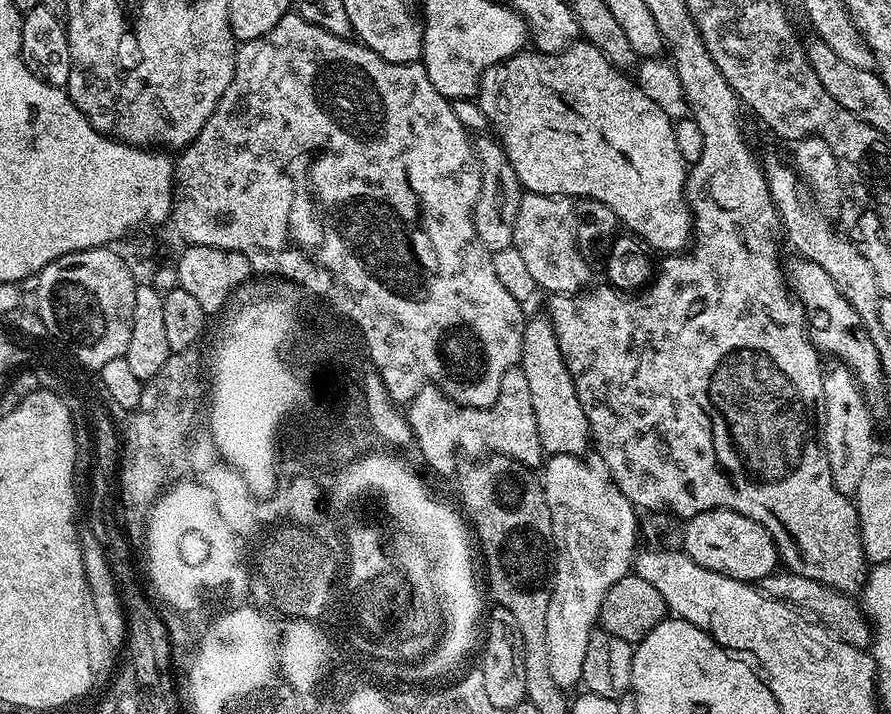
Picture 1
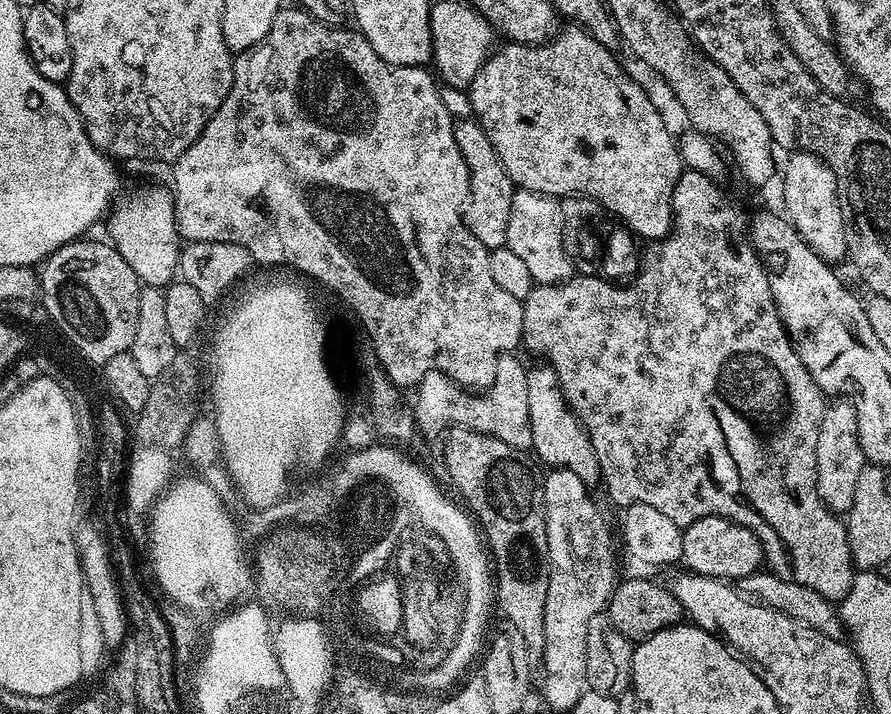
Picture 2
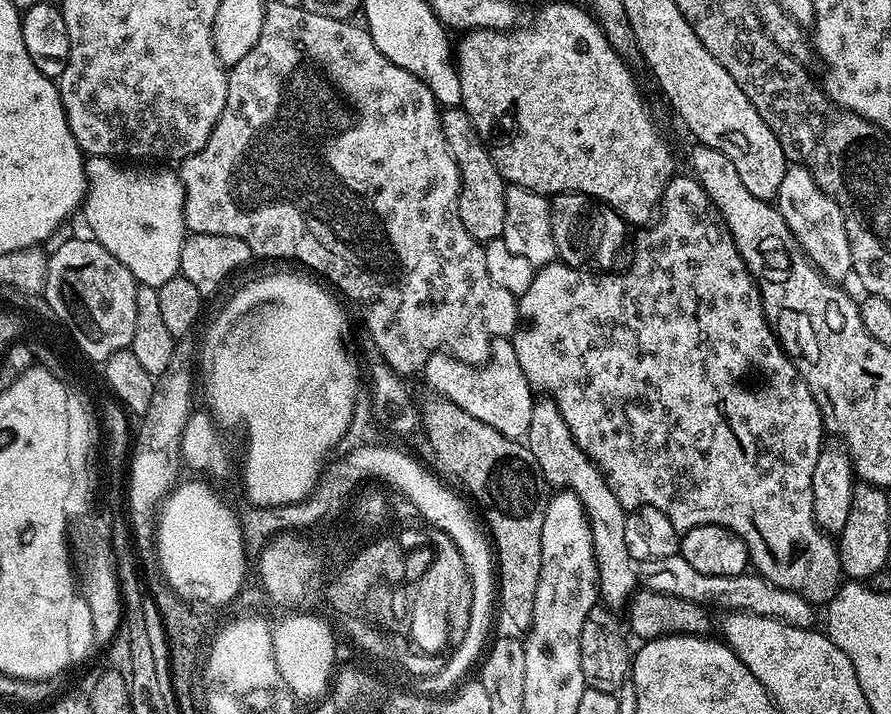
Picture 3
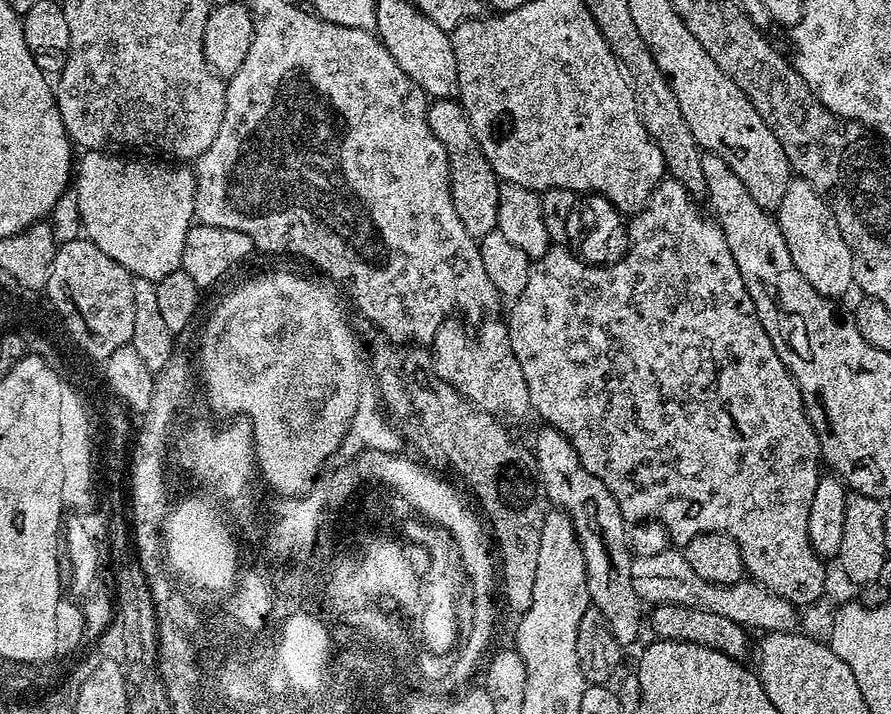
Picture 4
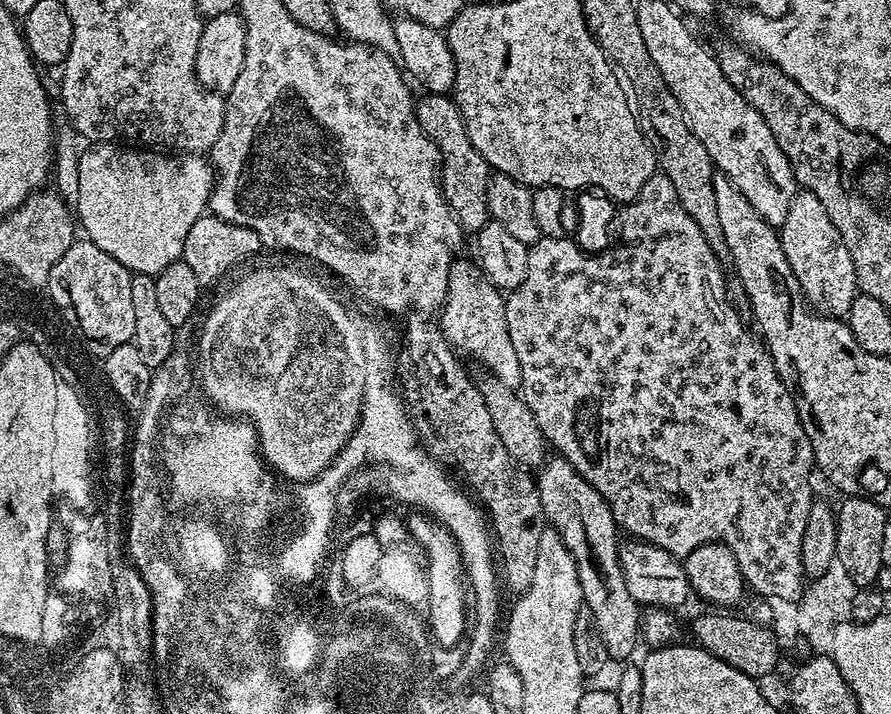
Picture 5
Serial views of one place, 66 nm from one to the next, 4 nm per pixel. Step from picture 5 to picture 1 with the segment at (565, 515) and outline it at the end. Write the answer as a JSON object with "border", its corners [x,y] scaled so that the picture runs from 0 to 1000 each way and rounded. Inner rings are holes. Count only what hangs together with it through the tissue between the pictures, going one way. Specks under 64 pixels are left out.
{"border":[[[594,441],[589,447],[581,513],[586,524],[590,524],[590,535],[595,535],[595,559],[599,569],[599,587],[604,590],[604,613],[612,634],[655,639],[661,632],[659,627],[662,627],[658,574],[653,574],[653,563],[649,563],[644,529],[640,518],[635,518],[635,507],[631,501],[631,490],[622,468],[622,457],[614,441]]]}

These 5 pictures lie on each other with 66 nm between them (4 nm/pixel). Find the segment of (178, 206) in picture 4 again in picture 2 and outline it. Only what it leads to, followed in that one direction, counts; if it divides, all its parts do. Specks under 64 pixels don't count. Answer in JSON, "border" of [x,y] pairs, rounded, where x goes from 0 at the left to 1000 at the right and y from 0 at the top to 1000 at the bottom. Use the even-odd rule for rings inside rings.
{"border":[[[157,263],[145,275],[136,273],[119,303],[121,331],[127,347],[141,361],[146,378],[158,399],[183,405],[193,396],[202,373],[204,332],[198,321],[198,301],[192,268],[184,263]]]}

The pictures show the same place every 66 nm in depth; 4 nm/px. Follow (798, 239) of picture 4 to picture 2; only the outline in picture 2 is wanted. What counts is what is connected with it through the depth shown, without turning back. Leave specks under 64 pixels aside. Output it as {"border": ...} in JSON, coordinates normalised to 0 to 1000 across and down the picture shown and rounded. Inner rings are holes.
{"border":[[[890,211],[884,225],[879,225],[878,246],[880,241],[880,293],[879,301],[896,322],[896,328],[909,345],[909,350],[914,350],[914,356],[918,356],[930,367],[939,367],[938,364],[947,364],[952,356],[952,340],[949,339],[949,322],[947,321],[947,301],[945,300],[945,286],[943,283],[943,272],[938,266],[938,251],[936,249],[936,238],[932,238],[932,232],[921,221],[915,218],[911,213]]]}

